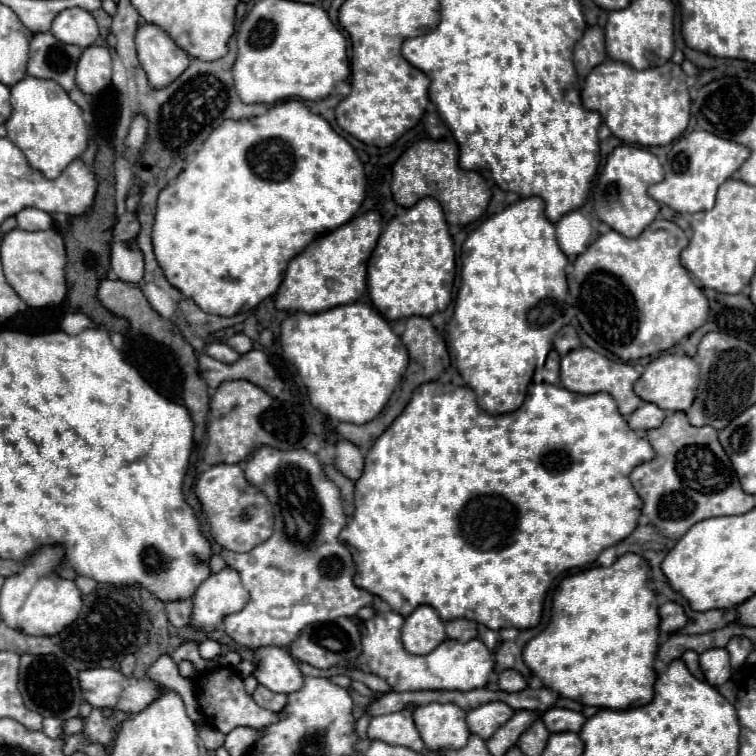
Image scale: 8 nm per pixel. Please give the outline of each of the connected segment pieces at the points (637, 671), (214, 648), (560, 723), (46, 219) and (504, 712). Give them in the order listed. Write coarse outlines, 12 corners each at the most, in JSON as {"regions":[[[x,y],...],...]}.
{"regions":[[[634,553],[564,577],[522,651],[558,697],[652,701],[658,601]],[[214,639],[200,643],[200,657],[220,659],[220,643]],[[548,709],[542,715],[550,733],[578,733],[586,717],[570,709]],[[22,209],[16,215],[24,231],[52,229],[52,217],[40,209]],[[502,701],[468,711],[468,729],[482,739],[514,715]]]}

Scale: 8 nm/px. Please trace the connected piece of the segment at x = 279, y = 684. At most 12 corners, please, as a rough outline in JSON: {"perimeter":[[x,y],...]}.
{"perimeter":[[282,647],[254,653],[254,677],[274,693],[298,691],[304,677]]}

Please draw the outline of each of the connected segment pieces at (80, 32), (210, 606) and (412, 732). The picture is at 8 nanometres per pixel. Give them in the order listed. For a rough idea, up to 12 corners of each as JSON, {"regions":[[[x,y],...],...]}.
{"regions":[[[64,9],[50,33],[82,49],[100,37],[92,13]],[[226,567],[194,593],[192,627],[216,631],[248,601]],[[410,709],[372,717],[368,737],[414,751],[424,741]]]}

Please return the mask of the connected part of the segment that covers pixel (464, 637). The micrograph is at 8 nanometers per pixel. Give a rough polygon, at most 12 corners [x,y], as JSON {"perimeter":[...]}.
{"perimeter":[[468,619],[446,623],[446,635],[456,641],[476,637],[476,623]]}

